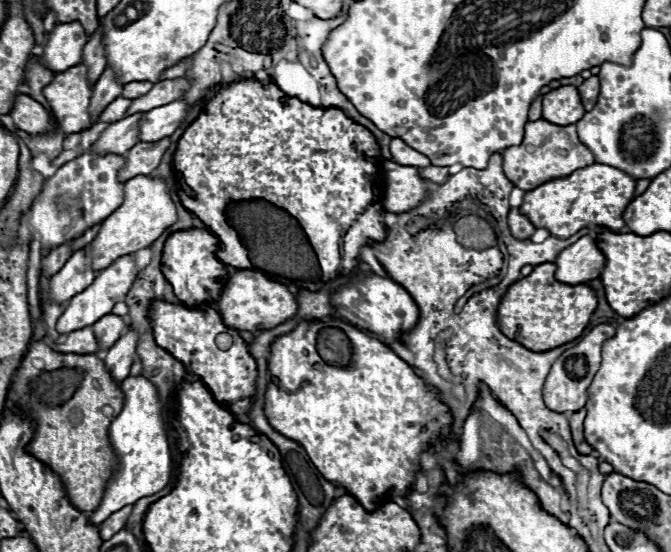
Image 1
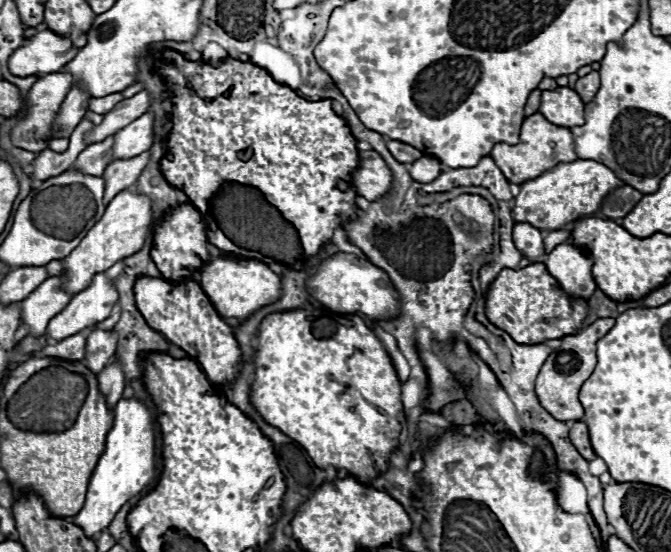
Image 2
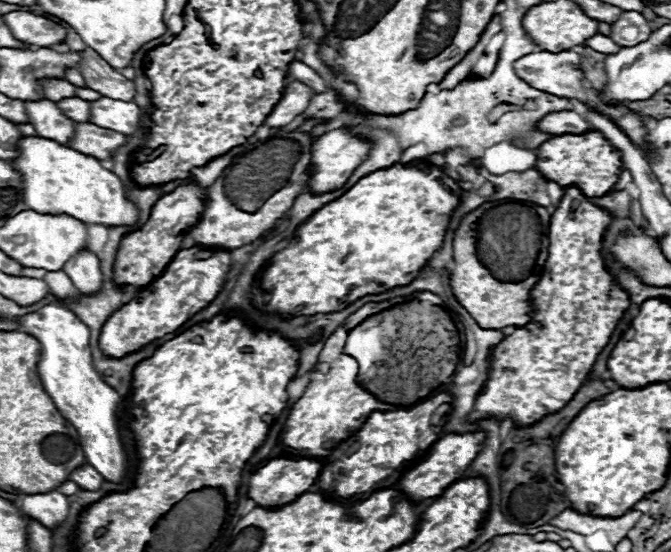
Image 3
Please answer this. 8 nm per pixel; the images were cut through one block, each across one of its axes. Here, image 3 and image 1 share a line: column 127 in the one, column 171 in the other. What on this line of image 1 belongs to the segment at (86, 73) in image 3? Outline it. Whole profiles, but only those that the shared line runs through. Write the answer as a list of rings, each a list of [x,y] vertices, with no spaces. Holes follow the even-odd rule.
[[[170,78],[170,80],[160,80],[154,84],[154,88],[136,100],[132,100],[132,106],[128,108],[126,116],[136,114],[136,112],[148,112],[152,108],[158,108],[160,104],[168,104],[172,100],[178,100],[188,88],[190,88],[188,78]]]

